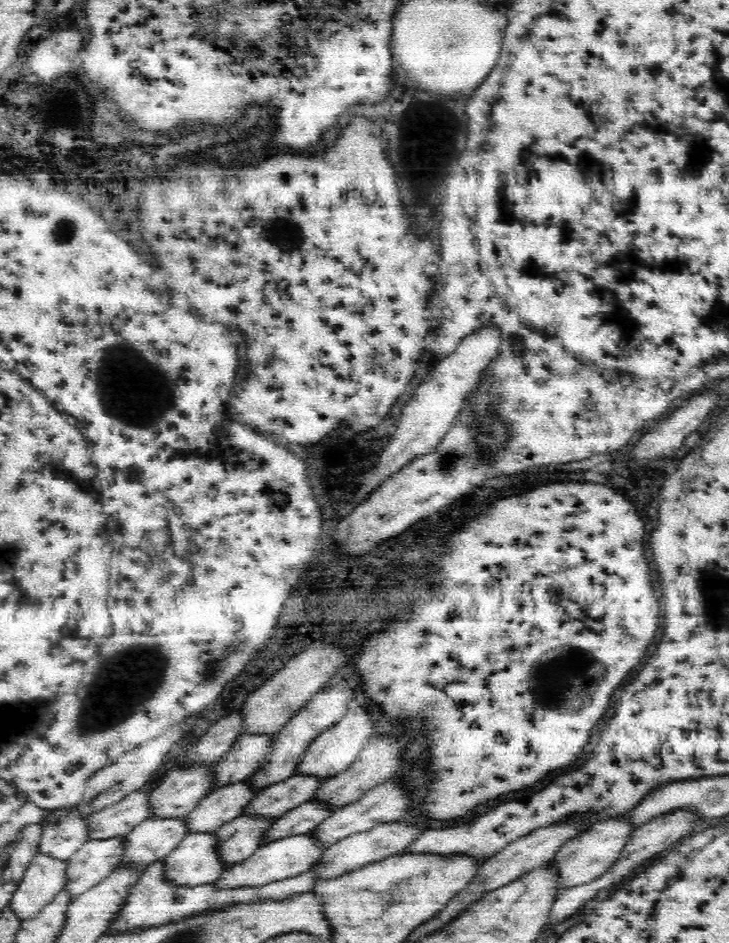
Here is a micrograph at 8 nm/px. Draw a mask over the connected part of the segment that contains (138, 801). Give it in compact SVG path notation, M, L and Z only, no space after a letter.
M146 786L131 792L117 804L93 812L87 818L90 839L127 835L135 826L150 818L150 789Z

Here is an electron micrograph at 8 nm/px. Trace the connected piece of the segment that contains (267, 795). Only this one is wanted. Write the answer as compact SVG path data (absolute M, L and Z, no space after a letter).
M294 774L256 793L242 815L280 818L289 810L314 799L316 790L326 779L328 778Z

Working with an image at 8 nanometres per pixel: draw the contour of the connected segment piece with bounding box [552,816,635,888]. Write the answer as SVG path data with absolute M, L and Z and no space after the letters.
M629 816L606 819L604 822L594 823L589 829L562 844L552 860L552 865L558 871L558 887L572 887L600 878L606 870L610 870L613 864L616 864L617 858L622 856L622 850L634 829Z

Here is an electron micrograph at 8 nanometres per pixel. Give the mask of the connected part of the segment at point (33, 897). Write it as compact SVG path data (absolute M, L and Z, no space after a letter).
M38 852L34 860L27 865L18 888L8 905L18 918L28 920L36 915L52 899L66 888L67 861L57 860L50 855Z

